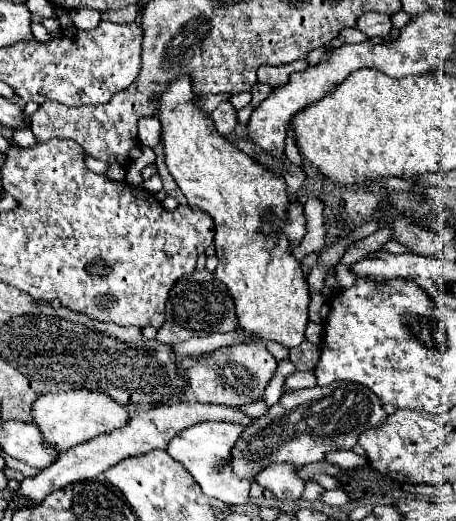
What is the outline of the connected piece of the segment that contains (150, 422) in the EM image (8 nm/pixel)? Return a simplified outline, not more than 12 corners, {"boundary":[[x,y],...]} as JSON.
{"boundary":[[235,407],[137,409],[113,433],[75,445],[35,477],[21,505],[163,449],[201,421],[251,423]]}

